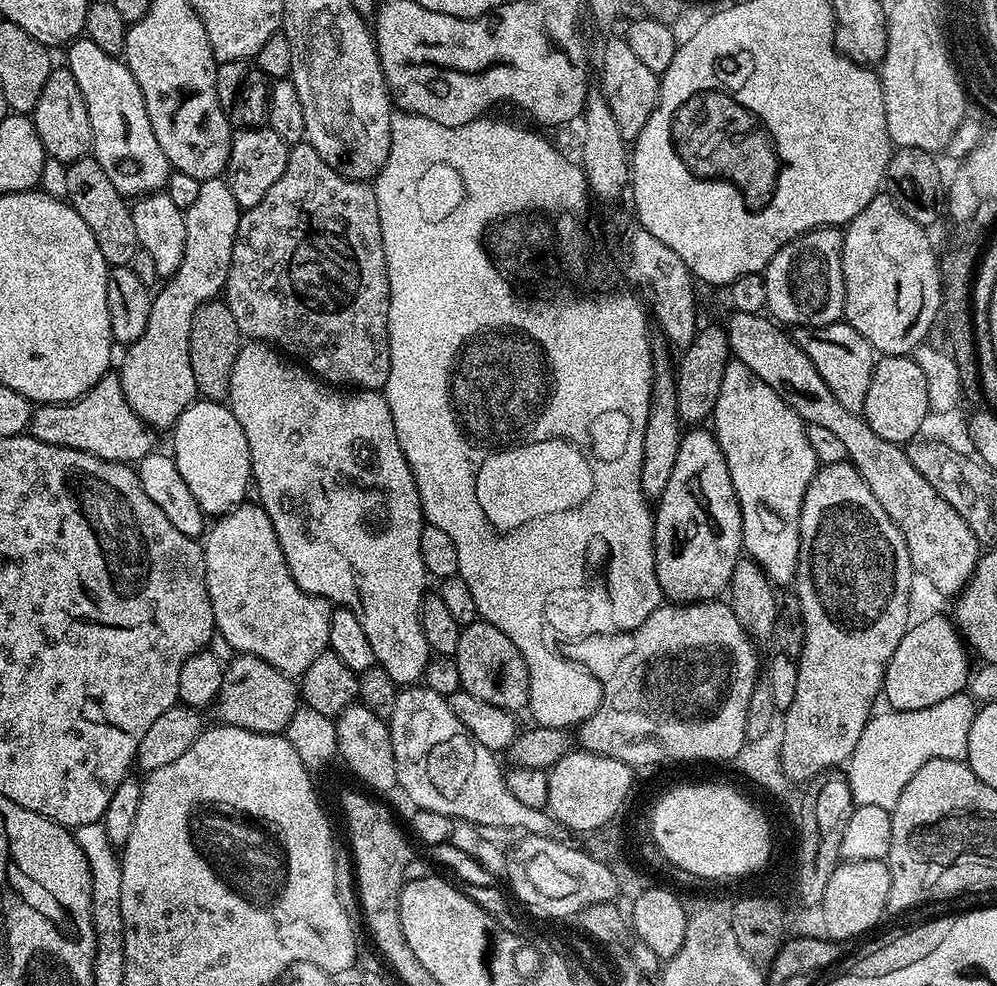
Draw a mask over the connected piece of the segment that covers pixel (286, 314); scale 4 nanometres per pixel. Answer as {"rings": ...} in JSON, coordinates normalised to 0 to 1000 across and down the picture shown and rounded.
{"rings":[[[307,144],[292,147],[283,181],[279,181],[279,185],[275,185],[275,189],[267,193],[267,201],[263,201],[259,209],[242,214],[239,233],[235,241],[229,285],[225,287],[223,300],[229,309],[231,318],[235,318],[235,327],[239,327],[239,335],[246,346],[273,350],[282,358],[296,363],[310,377],[334,391],[356,391],[361,396],[384,395],[387,383],[391,379],[389,275],[387,274],[387,258],[383,249],[383,225],[379,221],[379,201],[376,190],[364,183],[353,183],[350,178],[344,178],[339,172],[335,172],[325,163],[323,156],[315,152],[315,148]]]}

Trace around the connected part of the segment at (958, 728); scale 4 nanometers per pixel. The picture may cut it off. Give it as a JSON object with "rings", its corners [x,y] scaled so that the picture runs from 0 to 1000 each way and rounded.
{"rings":[[[966,701],[925,720],[916,722],[886,721],[880,721],[875,729],[869,732],[869,736],[865,740],[865,748],[861,748],[861,757],[857,757],[855,767],[849,773],[849,788],[856,816],[885,817],[894,822],[901,813],[901,809],[905,809],[905,801],[909,801],[909,793],[913,793],[913,789],[917,789],[917,785],[921,785],[921,781],[925,781],[925,777],[929,777],[929,773],[961,771],[970,768],[977,710],[970,701]]]}

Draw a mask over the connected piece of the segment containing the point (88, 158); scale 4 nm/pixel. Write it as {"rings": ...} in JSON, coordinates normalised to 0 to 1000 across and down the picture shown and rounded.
{"rings":[[[89,156],[73,162],[66,172],[66,202],[72,212],[90,229],[90,237],[94,237],[94,245],[98,245],[98,254],[102,254],[102,262],[109,270],[131,269],[132,263],[138,259],[140,245],[135,236],[132,212],[129,204],[110,185],[110,180],[102,168],[98,168],[95,158]]]}

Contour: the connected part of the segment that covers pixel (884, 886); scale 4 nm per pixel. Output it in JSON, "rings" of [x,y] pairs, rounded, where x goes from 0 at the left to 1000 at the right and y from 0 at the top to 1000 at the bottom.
{"rings":[[[847,872],[842,875],[828,898],[820,920],[826,936],[825,948],[831,953],[850,955],[871,945],[889,929],[893,907],[893,882],[887,872]]]}

